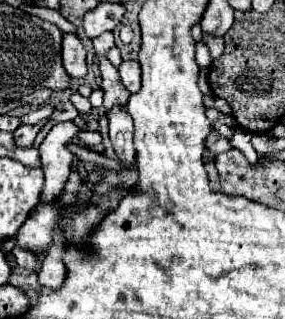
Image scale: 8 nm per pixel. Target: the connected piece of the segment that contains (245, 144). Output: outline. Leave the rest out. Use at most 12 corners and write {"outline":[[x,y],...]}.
{"outline":[[237,127],[230,143],[251,164],[259,156],[251,144],[252,133]]}

